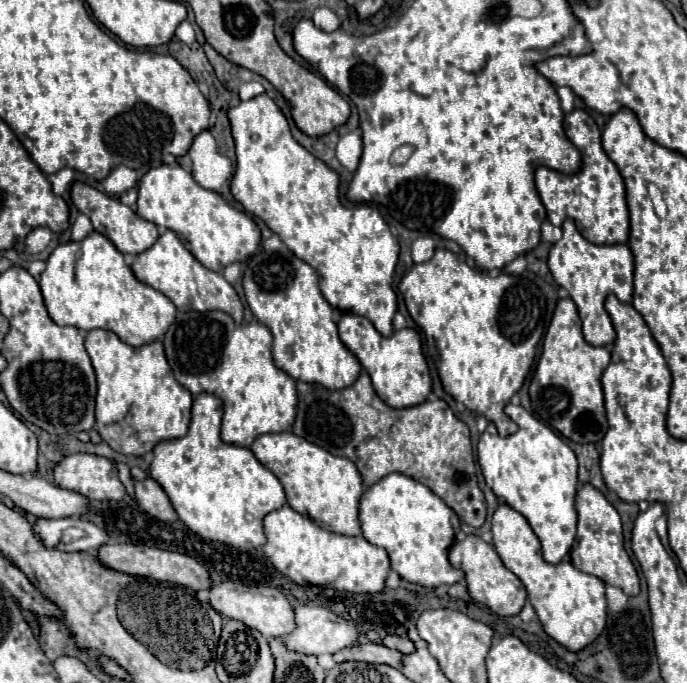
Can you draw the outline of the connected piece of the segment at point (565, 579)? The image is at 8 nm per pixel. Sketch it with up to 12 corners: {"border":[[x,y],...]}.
{"border":[[492,516],[494,548],[544,632],[570,652],[606,624],[606,584],[544,562],[528,520]]}

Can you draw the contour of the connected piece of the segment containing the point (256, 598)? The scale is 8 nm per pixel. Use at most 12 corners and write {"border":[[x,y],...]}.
{"border":[[220,582],[210,604],[266,638],[294,630],[278,588]]}

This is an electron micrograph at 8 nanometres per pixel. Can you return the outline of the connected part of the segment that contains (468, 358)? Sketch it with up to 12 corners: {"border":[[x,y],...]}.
{"border":[[450,250],[400,280],[444,390],[494,422],[552,318]]}

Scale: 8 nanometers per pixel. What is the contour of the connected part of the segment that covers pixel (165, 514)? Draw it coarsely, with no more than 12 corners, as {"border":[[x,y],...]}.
{"border":[[152,478],[134,482],[144,512],[166,524],[178,520],[166,492]]}

